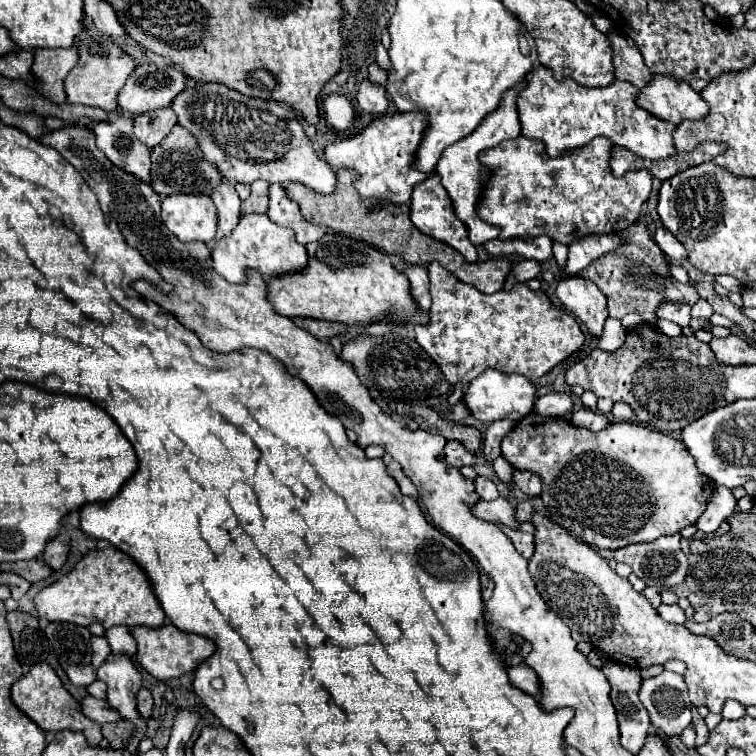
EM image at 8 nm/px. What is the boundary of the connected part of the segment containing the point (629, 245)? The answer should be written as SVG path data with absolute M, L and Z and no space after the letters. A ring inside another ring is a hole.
M633 222L619 232L621 246L613 252L603 254L593 260L587 268L581 270L581 276L599 286L607 296L609 316L623 318L625 314L637 312L643 322L655 322L655 312L665 302L685 302L685 294L679 288L679 282L669 274L669 262L659 250L657 242L651 238L645 222Z

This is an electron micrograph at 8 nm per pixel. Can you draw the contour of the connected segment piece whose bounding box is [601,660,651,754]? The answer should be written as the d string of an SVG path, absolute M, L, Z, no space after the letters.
M607 660L601 666L601 672L611 684L611 702L617 710L621 744L625 750L637 754L649 734L649 714L639 700L641 674L639 668L627 668L625 664L615 664Z

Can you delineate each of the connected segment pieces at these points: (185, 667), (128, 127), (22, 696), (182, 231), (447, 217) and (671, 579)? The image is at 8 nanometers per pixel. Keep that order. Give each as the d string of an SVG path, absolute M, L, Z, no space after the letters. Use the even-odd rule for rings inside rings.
M163 624L161 628L149 628L149 626L135 626L131 628L131 636L137 642L137 654L135 654L135 662L145 668L151 676L155 676L157 680L169 680L169 678L177 678L185 672L193 672L199 662L203 662L205 658L209 658L215 652L215 644L199 634L187 634L179 628L175 628L173 624Z
M129 114L111 118L107 122L95 122L93 132L97 136L99 150L103 150L115 166L121 166L125 172L135 174L143 182L151 182L149 148L143 142L135 140Z
M35 664L31 666L31 670L27 674L23 674L11 688L11 700L13 704L27 716L31 718L41 730L45 732L59 732L59 730L73 730L73 732L83 732L83 736L87 738L87 744L91 746L99 746L101 742L101 726L87 720L81 712L79 712L79 704L77 700L63 688L59 676L53 672L53 668L49 664Z
M171 194L161 204L161 222L181 240L215 240L217 212L213 200L205 194Z
M431 174L427 180L423 180L415 186L413 196L411 196L411 220L423 234L427 234L439 242L445 242L451 248L455 248L457 252L461 252L469 264L477 260L477 250L467 238L467 226L459 218L453 216L453 206L451 206L451 200L449 200L445 188L441 186L439 174Z
M679 534L661 536L647 544L629 544L613 552L615 562L625 562L647 586L667 588L683 582L687 574L687 556L679 548Z

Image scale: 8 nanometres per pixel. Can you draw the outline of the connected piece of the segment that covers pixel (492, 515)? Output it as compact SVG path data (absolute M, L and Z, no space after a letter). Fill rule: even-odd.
M497 498L493 502L479 500L477 504L473 504L471 512L475 512L475 516L485 520L485 522L503 522L509 528L517 528L519 526L515 522L515 516L513 516L513 506L505 498Z

